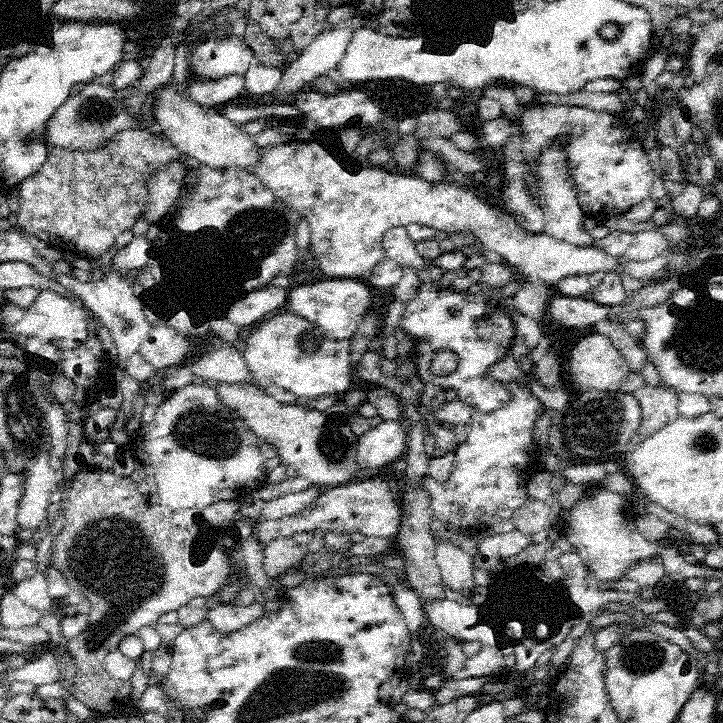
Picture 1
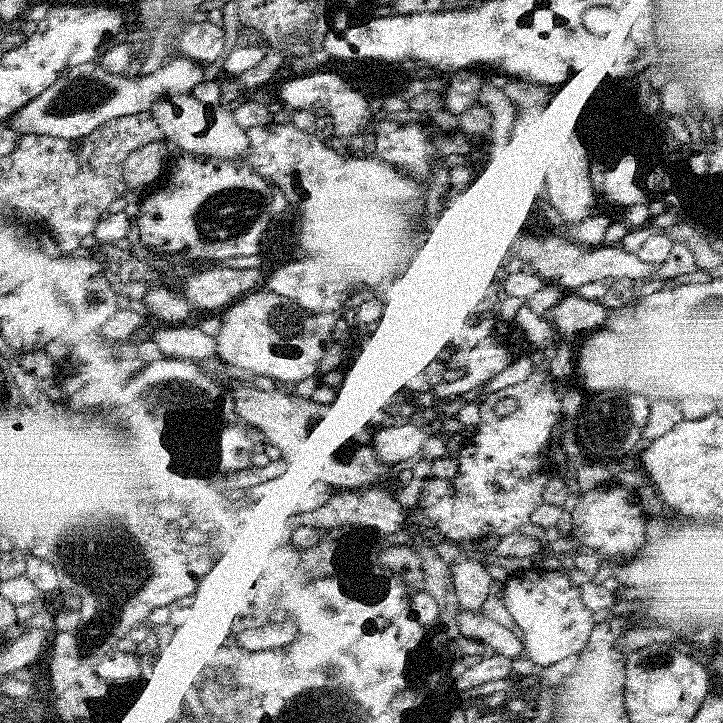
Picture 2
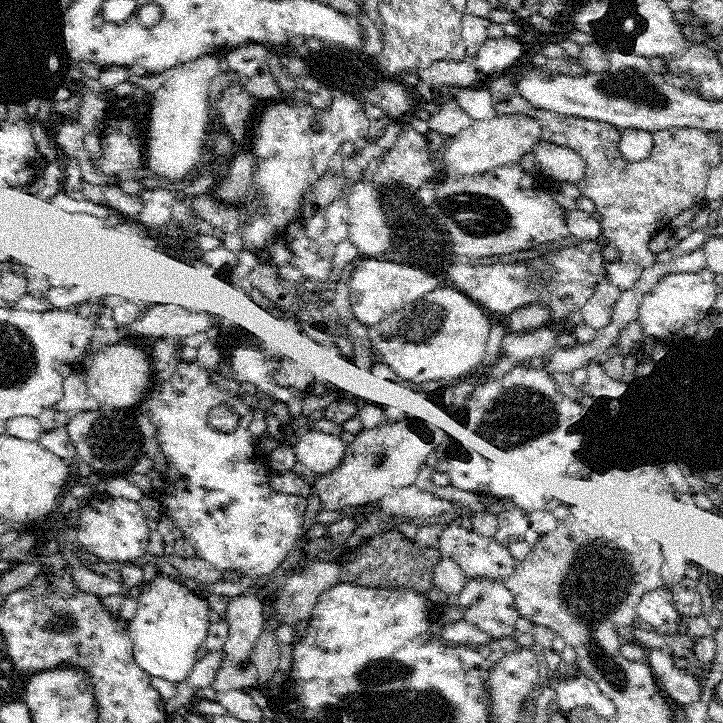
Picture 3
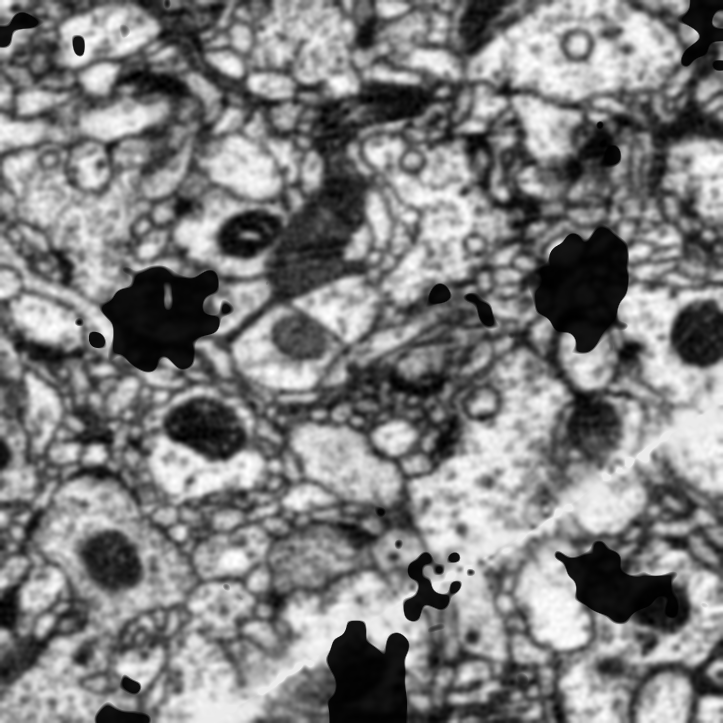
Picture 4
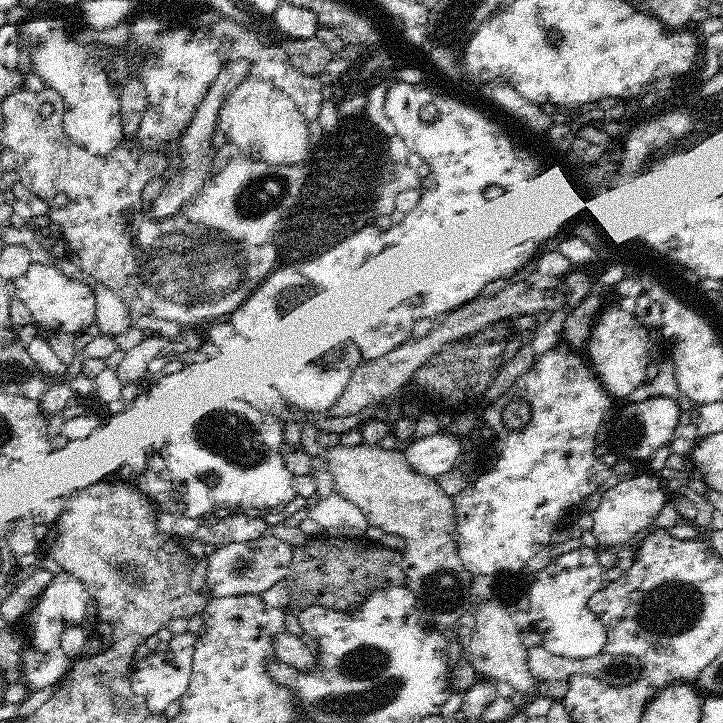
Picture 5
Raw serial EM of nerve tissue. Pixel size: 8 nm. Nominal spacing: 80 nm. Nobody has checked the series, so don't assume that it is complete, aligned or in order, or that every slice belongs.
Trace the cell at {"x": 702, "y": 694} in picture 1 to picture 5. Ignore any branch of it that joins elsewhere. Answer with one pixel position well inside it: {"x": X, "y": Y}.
{"x": 720, "y": 713}

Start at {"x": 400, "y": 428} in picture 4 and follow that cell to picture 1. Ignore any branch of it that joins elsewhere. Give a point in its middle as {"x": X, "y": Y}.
{"x": 384, "y": 445}

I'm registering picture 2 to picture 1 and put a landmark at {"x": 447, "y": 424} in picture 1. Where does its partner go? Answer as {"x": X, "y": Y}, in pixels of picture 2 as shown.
{"x": 459, "y": 429}

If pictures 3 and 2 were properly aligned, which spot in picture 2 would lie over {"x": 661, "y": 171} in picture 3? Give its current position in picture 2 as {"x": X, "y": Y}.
{"x": 48, "y": 174}

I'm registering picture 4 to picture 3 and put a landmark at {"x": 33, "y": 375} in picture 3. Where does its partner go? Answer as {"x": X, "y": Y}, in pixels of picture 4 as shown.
{"x": 671, "y": 356}

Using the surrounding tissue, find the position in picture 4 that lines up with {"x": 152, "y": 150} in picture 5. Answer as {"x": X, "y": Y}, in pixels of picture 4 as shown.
{"x": 145, "y": 192}

